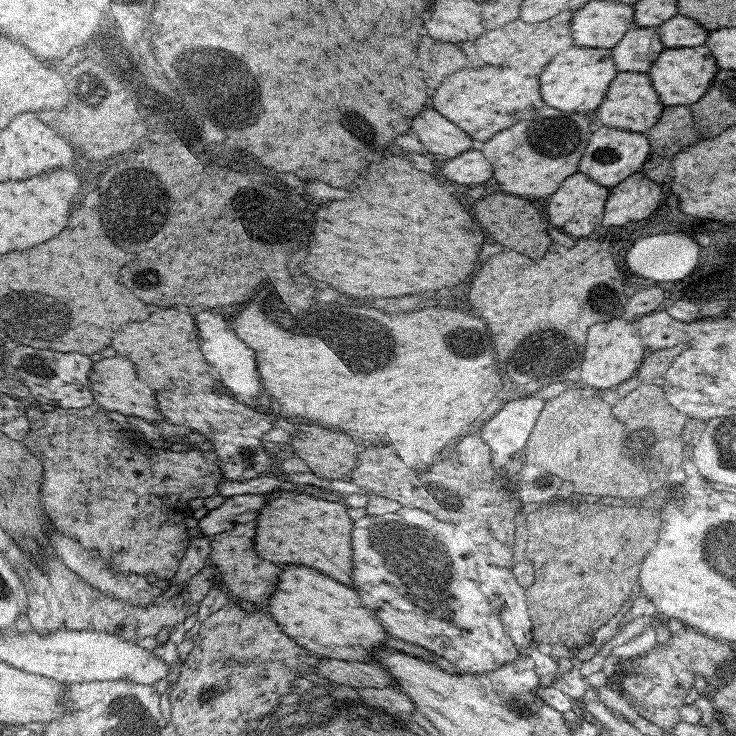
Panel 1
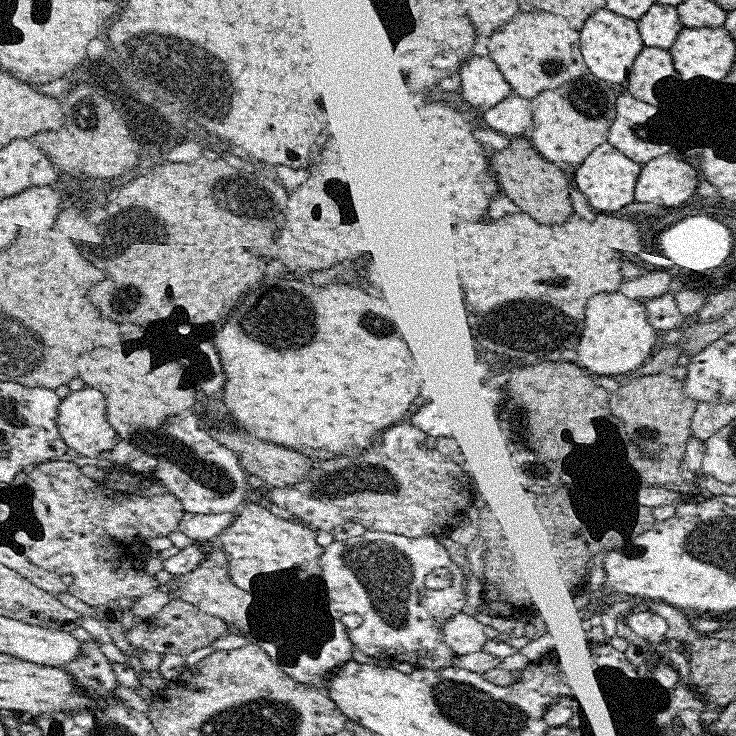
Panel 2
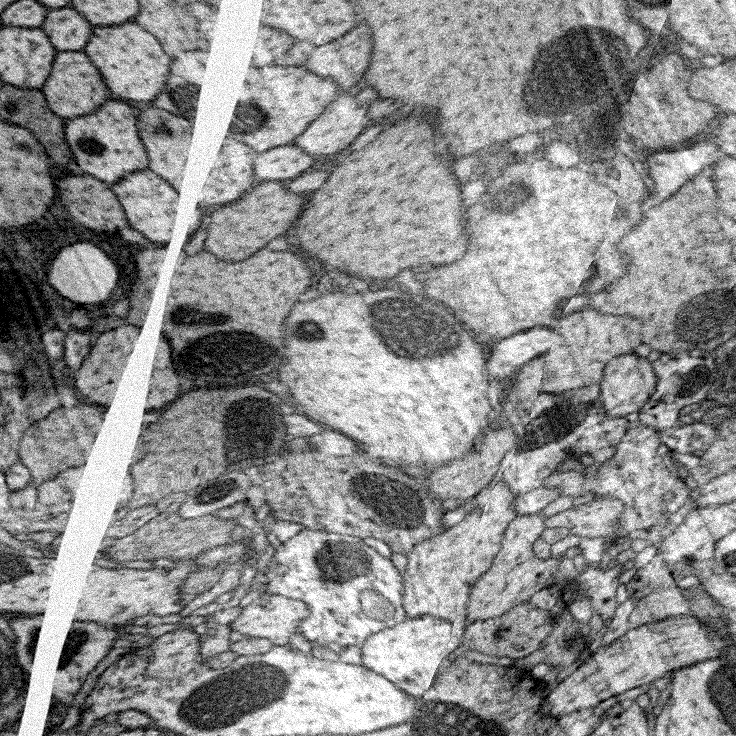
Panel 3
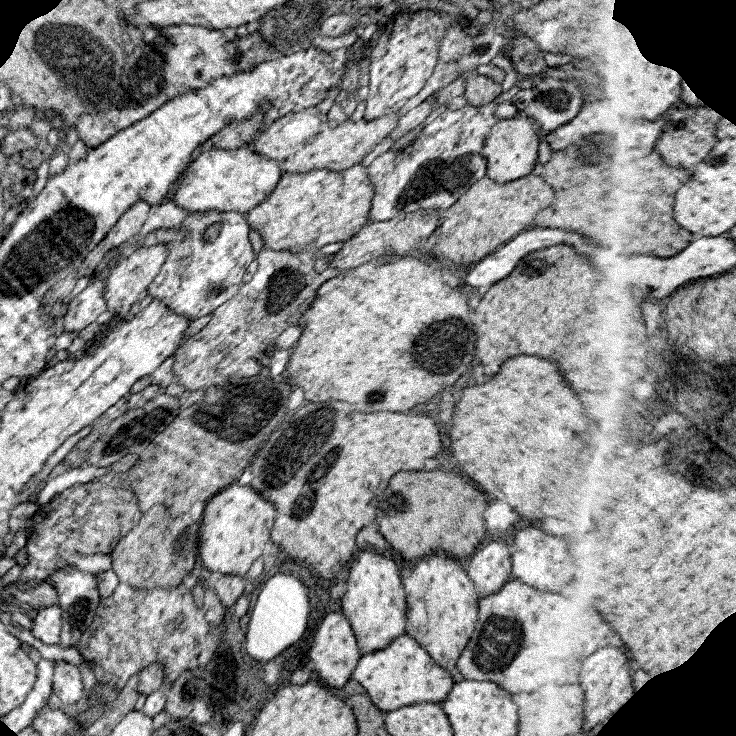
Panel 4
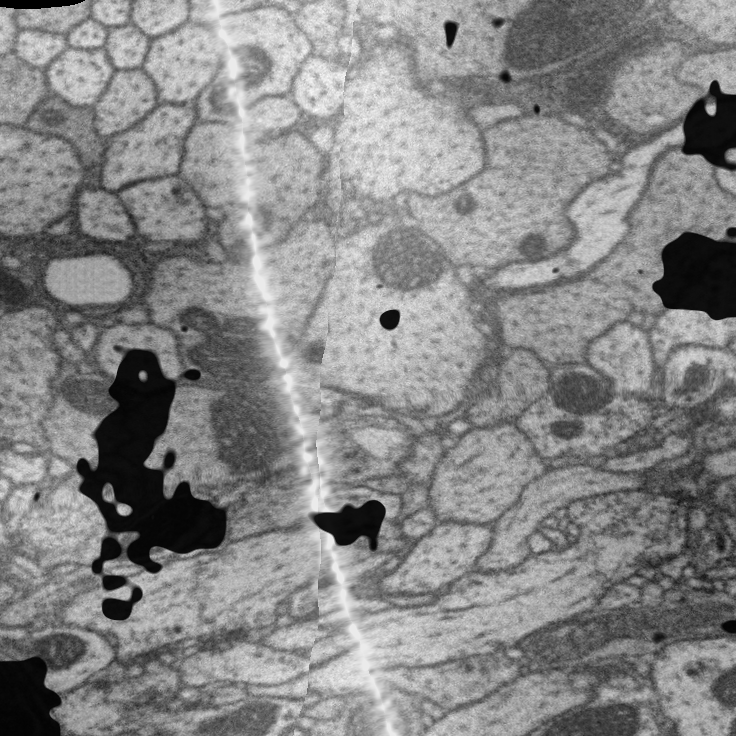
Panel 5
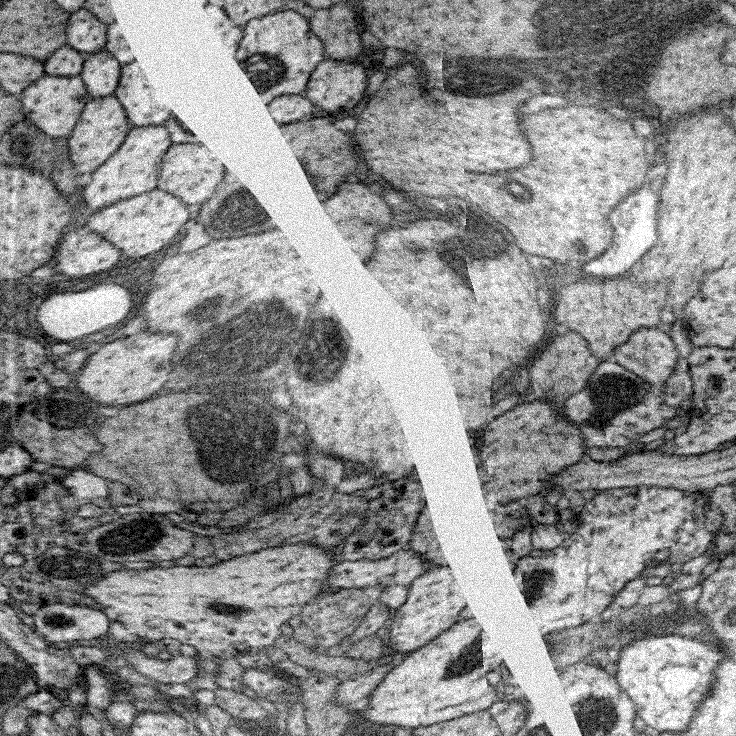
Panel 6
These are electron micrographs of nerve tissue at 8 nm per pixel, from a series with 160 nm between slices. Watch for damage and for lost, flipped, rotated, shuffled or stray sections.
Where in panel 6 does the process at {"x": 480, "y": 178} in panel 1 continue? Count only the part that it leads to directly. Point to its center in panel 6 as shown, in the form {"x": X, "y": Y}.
{"x": 285, "y": 111}

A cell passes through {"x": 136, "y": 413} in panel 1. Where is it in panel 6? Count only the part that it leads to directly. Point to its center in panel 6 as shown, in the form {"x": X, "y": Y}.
{"x": 652, "y": 355}

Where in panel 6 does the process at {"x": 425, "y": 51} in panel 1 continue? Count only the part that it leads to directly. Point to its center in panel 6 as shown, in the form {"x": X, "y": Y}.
{"x": 339, "y": 28}

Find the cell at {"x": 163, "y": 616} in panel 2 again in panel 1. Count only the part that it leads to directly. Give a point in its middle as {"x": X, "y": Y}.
{"x": 59, "y": 601}

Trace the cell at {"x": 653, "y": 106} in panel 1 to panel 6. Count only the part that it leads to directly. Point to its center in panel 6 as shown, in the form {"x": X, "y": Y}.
{"x": 102, "y": 129}

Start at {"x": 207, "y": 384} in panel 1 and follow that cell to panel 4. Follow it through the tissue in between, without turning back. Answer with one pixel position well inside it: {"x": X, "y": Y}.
{"x": 482, "y": 218}

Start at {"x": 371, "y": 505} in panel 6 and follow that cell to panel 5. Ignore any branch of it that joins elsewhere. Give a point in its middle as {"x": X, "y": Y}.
{"x": 418, "y": 470}

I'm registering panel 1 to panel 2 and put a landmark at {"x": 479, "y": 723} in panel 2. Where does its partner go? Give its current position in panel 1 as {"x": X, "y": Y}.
{"x": 519, "y": 714}

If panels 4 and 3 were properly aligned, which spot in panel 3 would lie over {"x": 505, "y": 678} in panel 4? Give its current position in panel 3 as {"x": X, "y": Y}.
{"x": 184, "y": 75}

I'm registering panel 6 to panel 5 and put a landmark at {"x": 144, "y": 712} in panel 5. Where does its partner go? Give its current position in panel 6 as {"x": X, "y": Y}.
{"x": 139, "y": 692}

